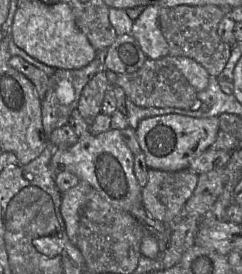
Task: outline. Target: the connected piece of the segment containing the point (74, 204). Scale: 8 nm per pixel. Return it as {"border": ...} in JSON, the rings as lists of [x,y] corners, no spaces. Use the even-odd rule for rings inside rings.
{"border":[[[80,180],[76,186],[62,193],[61,215],[67,235],[74,246],[76,246],[80,210],[87,202],[91,190],[95,189],[88,182]]]}

